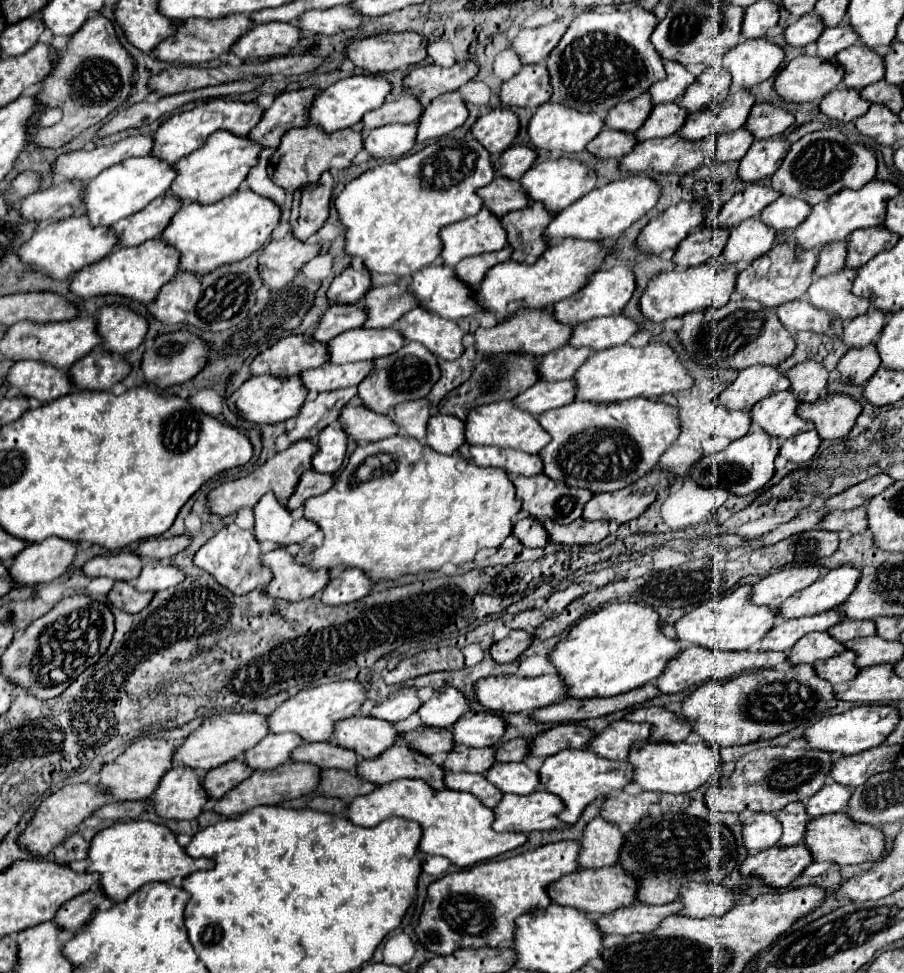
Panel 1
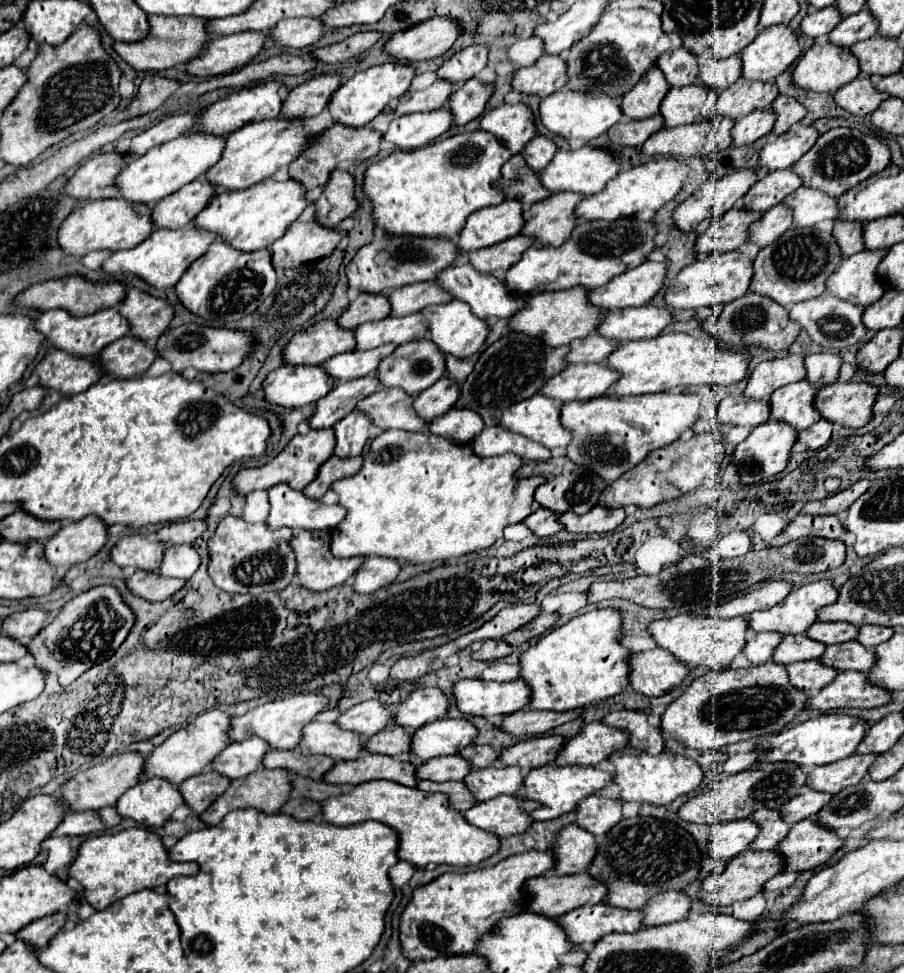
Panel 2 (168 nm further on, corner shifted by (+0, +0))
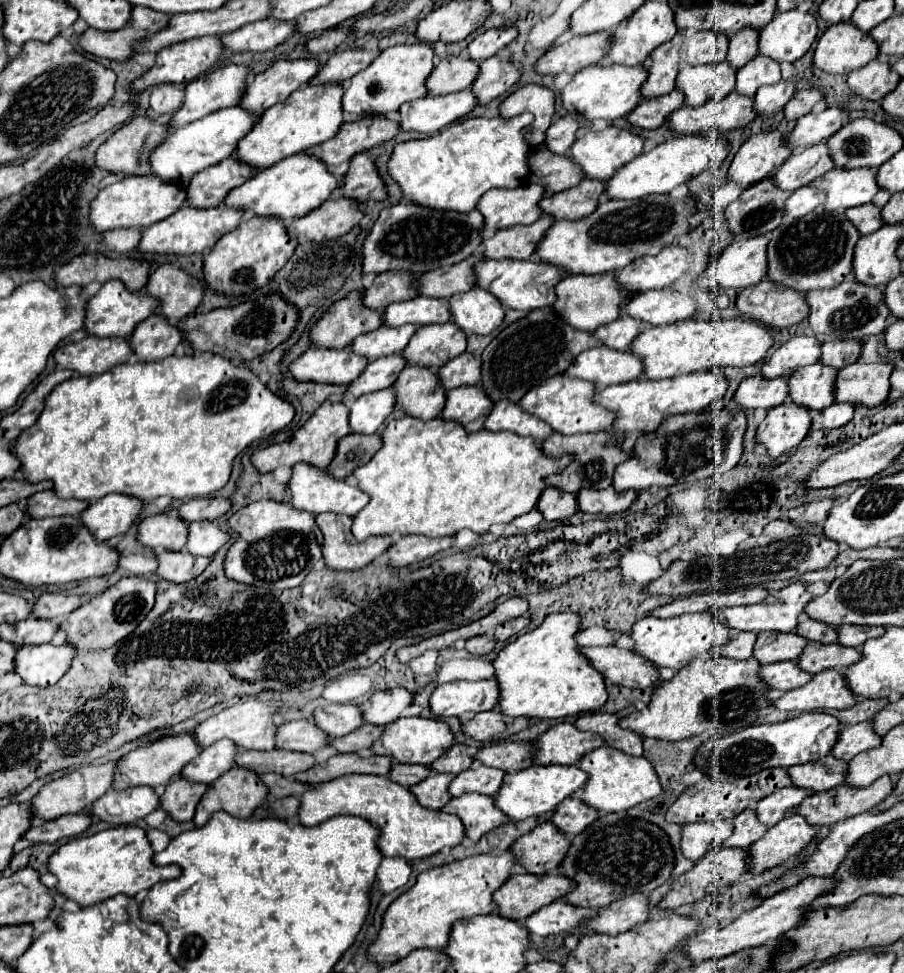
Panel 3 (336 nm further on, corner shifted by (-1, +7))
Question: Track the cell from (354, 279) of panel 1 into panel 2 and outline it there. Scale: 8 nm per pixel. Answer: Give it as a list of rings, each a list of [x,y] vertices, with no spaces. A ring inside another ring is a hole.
[[[376,232],[374,240],[358,250],[352,262],[346,266],[348,284],[352,288],[362,288],[364,292],[388,294],[406,284],[416,284],[424,280],[434,280],[444,268],[452,266],[460,256],[454,240],[388,240],[382,232]]]

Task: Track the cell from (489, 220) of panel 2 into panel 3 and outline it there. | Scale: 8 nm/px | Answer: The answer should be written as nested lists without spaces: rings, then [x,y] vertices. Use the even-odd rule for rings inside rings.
[[[521,185],[515,189],[491,189],[477,203],[477,211],[485,219],[487,231],[509,229],[515,225],[531,225],[541,217],[539,199],[543,197],[539,185]]]

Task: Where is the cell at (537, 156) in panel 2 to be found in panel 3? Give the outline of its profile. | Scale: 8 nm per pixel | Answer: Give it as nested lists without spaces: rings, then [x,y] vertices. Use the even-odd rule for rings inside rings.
[[[565,115],[557,119],[545,133],[545,147],[555,155],[565,155],[569,151],[569,145],[573,145],[575,141],[577,129],[577,117]]]

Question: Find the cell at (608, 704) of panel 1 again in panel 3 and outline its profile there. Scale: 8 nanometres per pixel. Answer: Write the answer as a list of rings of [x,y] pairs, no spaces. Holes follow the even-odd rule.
[[[491,709],[491,711],[483,711],[477,713],[475,719],[463,723],[463,731],[465,735],[473,737],[475,741],[501,741],[507,739],[523,729],[527,729],[533,721],[529,721],[527,717],[509,717],[505,713],[501,713],[499,709]]]

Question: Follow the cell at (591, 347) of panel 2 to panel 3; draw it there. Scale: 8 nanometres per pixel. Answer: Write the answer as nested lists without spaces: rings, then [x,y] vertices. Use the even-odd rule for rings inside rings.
[[[619,317],[607,325],[601,325],[591,335],[603,347],[625,351],[629,347],[629,343],[633,341],[633,337],[639,333],[639,329],[641,329],[641,321],[633,321],[631,317]]]

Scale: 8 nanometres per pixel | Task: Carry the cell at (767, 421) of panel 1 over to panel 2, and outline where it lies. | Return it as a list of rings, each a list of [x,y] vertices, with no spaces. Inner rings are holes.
[[[800,380],[784,388],[778,388],[770,400],[772,404],[770,416],[774,420],[784,420],[796,430],[806,430],[808,426],[816,424],[822,418],[820,412],[814,408],[818,388],[820,388],[818,384],[812,384],[808,380]]]

